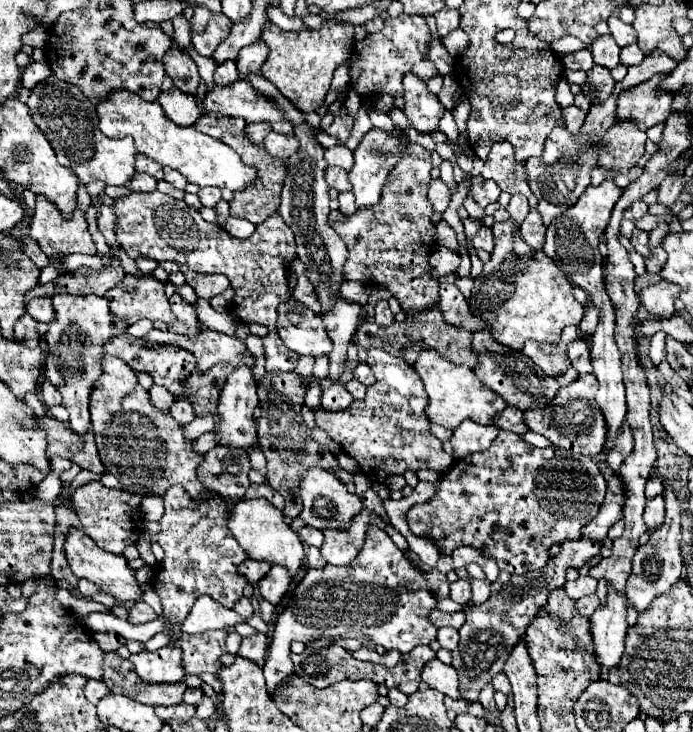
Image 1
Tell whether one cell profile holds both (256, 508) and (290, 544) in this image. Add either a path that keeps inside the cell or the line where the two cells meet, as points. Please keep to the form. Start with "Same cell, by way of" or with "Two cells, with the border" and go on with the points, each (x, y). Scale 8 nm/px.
Same cell, by way of (270, 527)

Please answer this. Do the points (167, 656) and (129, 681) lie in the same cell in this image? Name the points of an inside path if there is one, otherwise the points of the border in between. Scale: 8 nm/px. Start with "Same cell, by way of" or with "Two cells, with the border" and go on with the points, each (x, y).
Two cells, with the border (129, 659), (133, 663), (136, 673), (142, 679), (145, 679), (150, 683), (184, 682)

